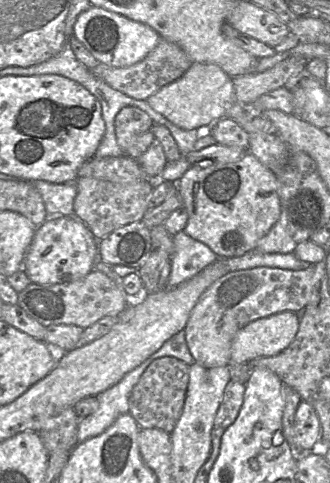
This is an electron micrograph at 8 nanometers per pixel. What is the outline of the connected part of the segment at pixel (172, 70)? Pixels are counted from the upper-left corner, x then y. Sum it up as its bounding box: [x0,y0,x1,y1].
[91,37,192,100]

